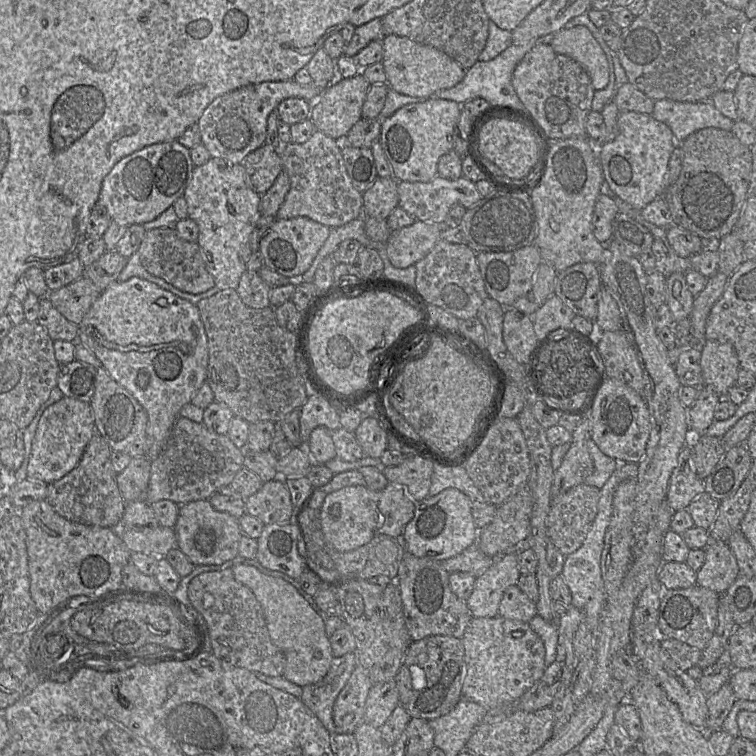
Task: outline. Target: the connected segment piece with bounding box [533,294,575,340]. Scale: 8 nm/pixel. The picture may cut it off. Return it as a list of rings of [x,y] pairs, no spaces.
[[[553,294],[533,315],[533,329],[537,339],[544,339],[555,328],[572,328],[574,316],[574,312]]]

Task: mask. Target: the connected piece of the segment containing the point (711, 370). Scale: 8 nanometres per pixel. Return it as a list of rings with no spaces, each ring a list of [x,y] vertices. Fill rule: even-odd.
[[[707,340],[701,349],[703,386],[711,387],[724,398],[736,383],[740,369],[734,347],[727,342]]]

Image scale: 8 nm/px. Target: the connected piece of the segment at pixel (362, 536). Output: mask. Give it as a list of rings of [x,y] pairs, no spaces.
[[[388,483],[379,491],[364,486],[347,486],[326,495],[320,524],[327,544],[336,551],[348,552],[369,544],[377,535],[402,538],[406,525],[412,520],[416,502],[400,486]]]

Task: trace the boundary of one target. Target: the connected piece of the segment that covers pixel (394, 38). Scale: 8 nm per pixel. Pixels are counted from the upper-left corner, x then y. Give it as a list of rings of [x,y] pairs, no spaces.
[[[395,34],[382,38],[382,63],[387,84],[393,90],[412,97],[429,97],[443,89],[457,85],[465,76],[465,69],[444,51]]]

